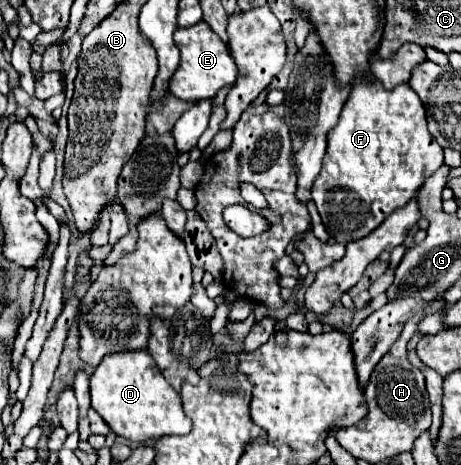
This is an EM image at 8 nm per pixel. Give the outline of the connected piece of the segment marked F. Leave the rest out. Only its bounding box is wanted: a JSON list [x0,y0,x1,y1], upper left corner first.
[312,79,442,243]

